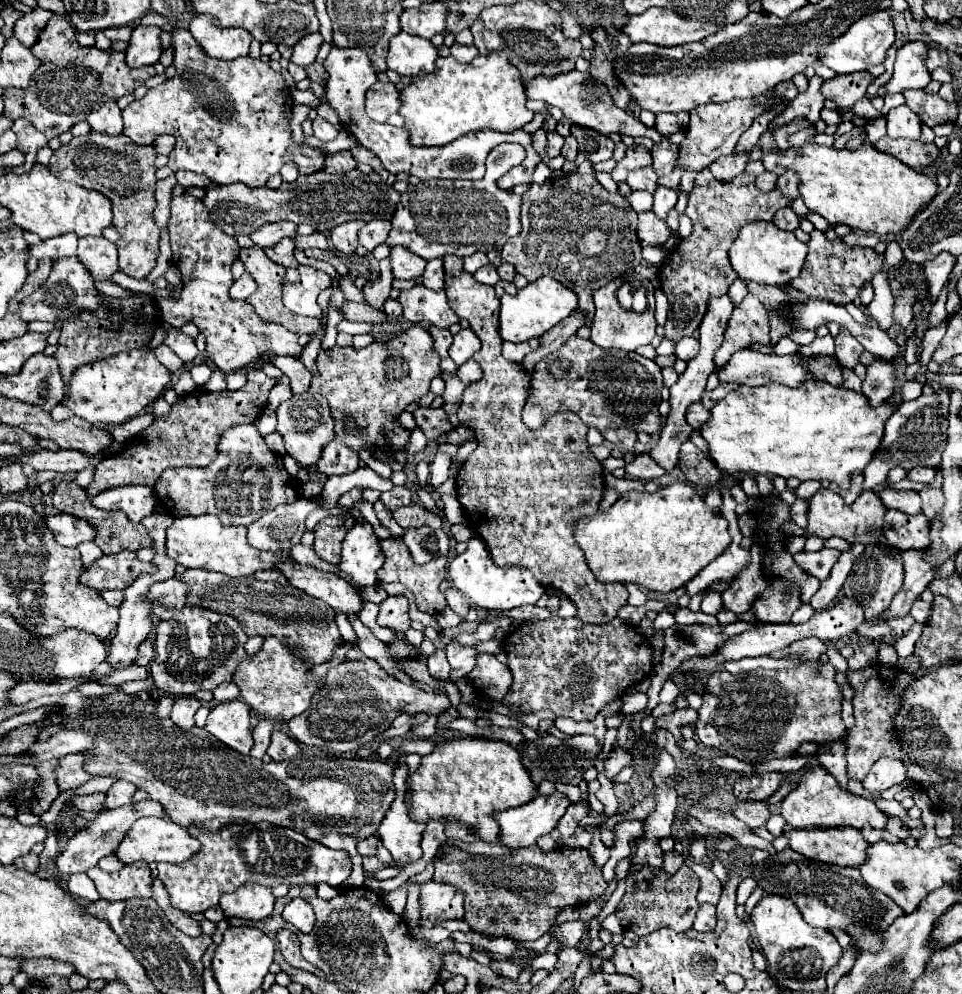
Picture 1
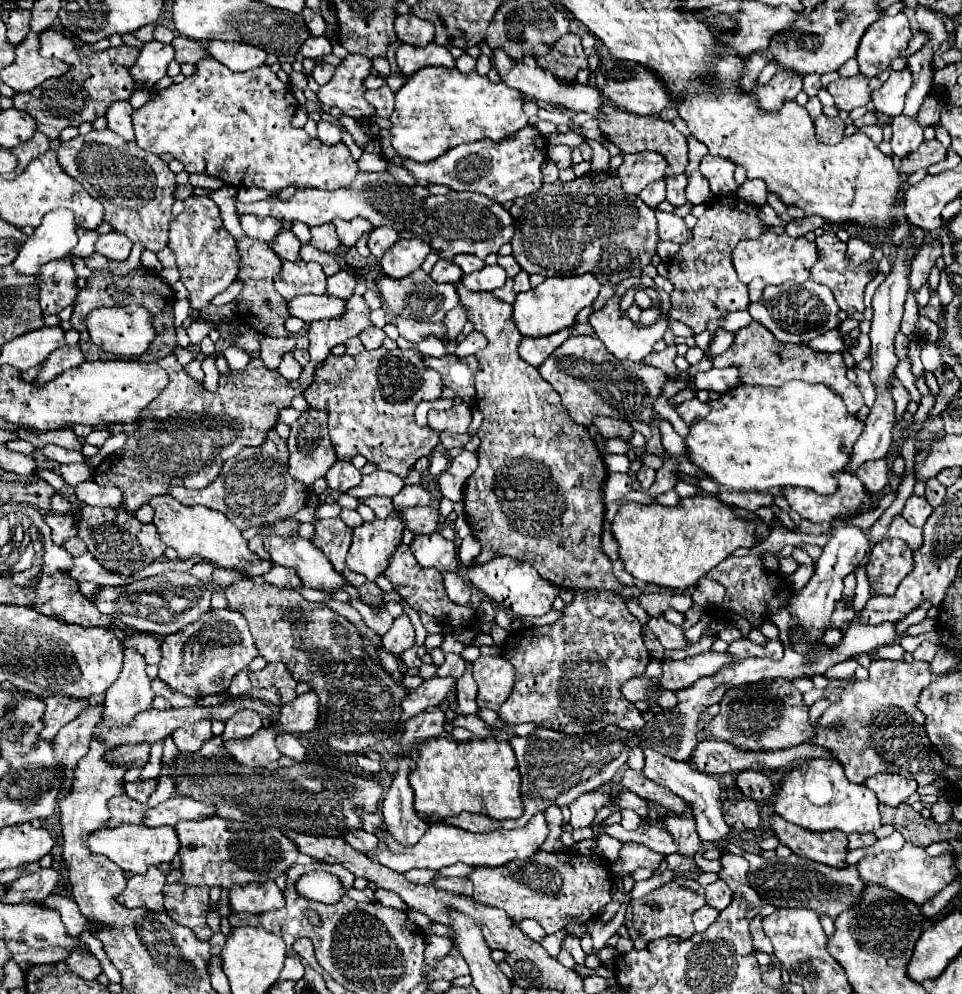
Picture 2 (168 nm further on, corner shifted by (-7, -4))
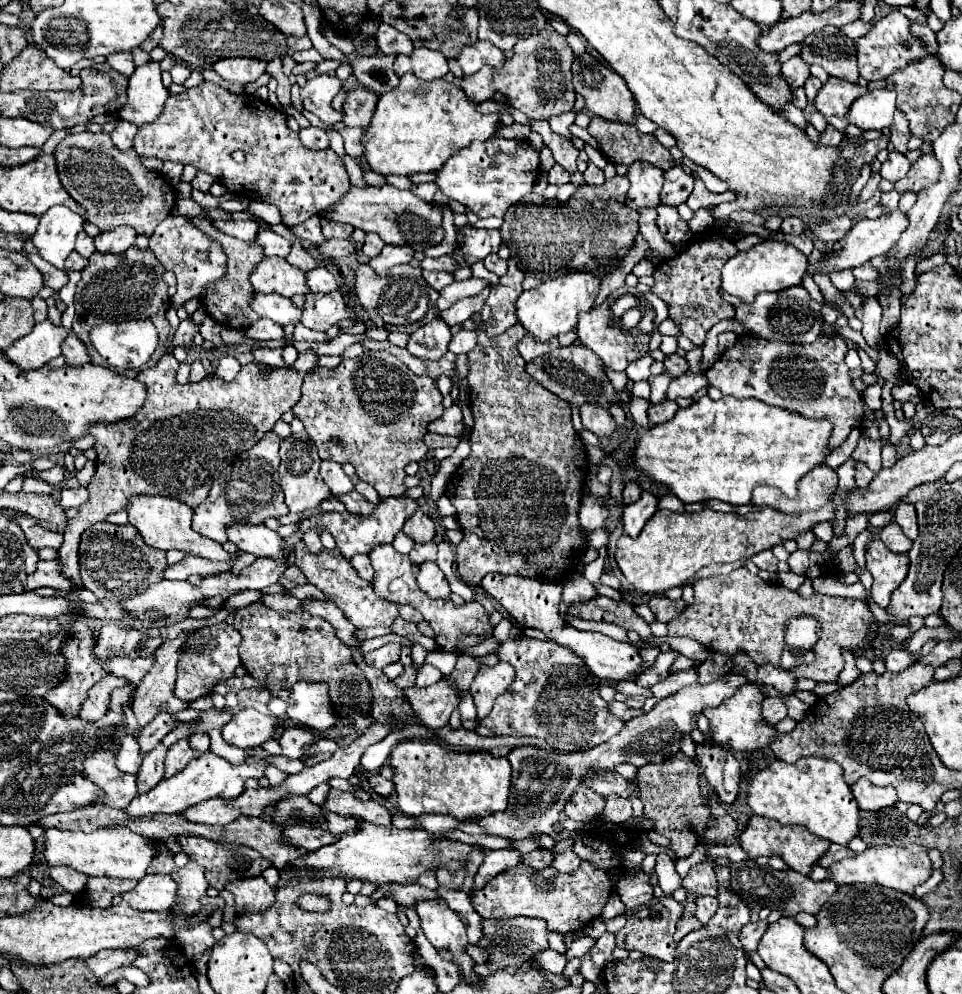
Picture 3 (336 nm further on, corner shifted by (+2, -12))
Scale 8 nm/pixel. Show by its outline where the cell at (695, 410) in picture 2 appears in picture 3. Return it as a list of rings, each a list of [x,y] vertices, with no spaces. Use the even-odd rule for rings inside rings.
[[[663,400],[659,404],[651,404],[649,402],[649,408],[647,408],[647,416],[653,424],[659,424],[659,422],[665,422],[665,420],[671,420],[677,412],[677,404],[671,402],[671,400]]]

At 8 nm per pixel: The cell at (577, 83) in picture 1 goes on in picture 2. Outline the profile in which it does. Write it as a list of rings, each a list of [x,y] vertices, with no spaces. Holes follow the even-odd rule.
[[[494,52],[494,68],[498,70],[502,82],[506,82],[510,88],[520,90],[526,96],[532,96],[536,100],[542,100],[554,108],[570,110],[570,112],[586,112],[592,118],[600,118],[600,106],[602,106],[602,94],[592,84],[580,84],[578,80],[562,80],[554,76],[550,70],[544,70],[538,66],[534,56],[528,56],[524,60],[514,60],[506,56],[504,52]]]

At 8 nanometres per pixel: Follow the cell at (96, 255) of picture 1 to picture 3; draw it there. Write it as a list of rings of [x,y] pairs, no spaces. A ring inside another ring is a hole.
[[[117,226],[113,230],[101,232],[95,238],[95,246],[101,252],[125,252],[131,244],[135,244],[137,232],[131,226]]]

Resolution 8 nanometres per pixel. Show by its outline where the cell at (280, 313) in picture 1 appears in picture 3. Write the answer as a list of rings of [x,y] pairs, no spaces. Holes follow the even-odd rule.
[[[201,216],[193,218],[191,222],[193,222],[193,226],[197,226],[201,232],[205,232],[205,234],[211,236],[213,240],[217,240],[217,242],[221,244],[225,256],[227,256],[227,274],[225,274],[221,280],[211,282],[211,284],[205,288],[205,292],[201,294],[201,304],[203,304],[203,308],[205,308],[205,312],[207,312],[213,320],[217,320],[221,326],[225,326],[225,328],[235,328],[235,330],[247,328],[249,324],[253,324],[253,322],[259,320],[259,316],[249,308],[249,300],[251,300],[253,294],[255,294],[255,292],[253,292],[253,286],[249,284],[249,272],[253,270],[253,264],[255,264],[257,260],[261,260],[263,248],[261,248],[257,242],[243,242],[243,240],[237,240],[237,238],[233,238],[233,236],[225,236],[223,232],[215,230],[209,220],[205,220],[205,218],[201,218]]]

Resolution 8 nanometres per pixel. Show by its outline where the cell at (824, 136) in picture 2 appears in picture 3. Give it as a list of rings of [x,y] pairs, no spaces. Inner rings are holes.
[[[827,126],[827,130],[821,132],[821,138],[819,138],[819,142],[823,146],[839,146],[841,140],[843,140],[843,134],[839,130],[835,130],[833,126]]]

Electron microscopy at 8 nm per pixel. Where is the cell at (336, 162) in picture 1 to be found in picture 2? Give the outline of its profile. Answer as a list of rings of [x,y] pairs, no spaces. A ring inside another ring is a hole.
[[[362,154],[360,160],[356,160],[360,172],[378,172],[378,170],[386,170],[386,158],[382,158],[380,154]]]

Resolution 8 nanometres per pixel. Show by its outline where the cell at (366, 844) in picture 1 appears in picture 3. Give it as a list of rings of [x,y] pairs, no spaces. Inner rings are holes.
[[[291,826],[291,828],[285,828],[283,830],[283,836],[289,838],[287,844],[291,846],[297,846],[297,848],[305,848],[309,852],[313,850],[319,850],[321,846],[325,844],[331,844],[335,842],[339,836],[333,836],[325,830],[319,830],[319,828],[309,828],[309,826]]]

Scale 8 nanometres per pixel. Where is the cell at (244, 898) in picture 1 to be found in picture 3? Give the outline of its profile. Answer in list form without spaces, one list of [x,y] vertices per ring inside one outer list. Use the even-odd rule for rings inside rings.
[[[263,876],[233,880],[225,886],[225,890],[229,890],[235,896],[239,914],[251,914],[251,912],[265,910],[275,900],[275,890],[265,882]]]

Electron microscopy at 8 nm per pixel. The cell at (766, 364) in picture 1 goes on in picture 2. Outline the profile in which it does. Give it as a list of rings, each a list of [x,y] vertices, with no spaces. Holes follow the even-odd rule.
[[[728,366],[728,368],[712,368],[710,372],[698,372],[696,380],[698,390],[714,390],[718,394],[730,392],[732,388],[742,384],[742,376],[740,370],[736,366]]]

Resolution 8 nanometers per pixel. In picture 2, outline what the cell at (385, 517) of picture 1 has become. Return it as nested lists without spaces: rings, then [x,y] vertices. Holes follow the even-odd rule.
[[[372,496],[372,498],[362,498],[362,504],[370,506],[374,510],[374,514],[382,520],[386,520],[392,512],[394,512],[394,506],[392,506],[392,500],[390,498],[382,498],[382,496]]]

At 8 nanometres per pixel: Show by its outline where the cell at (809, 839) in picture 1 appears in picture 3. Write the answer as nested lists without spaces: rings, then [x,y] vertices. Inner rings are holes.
[[[751,816],[745,830],[741,832],[741,836],[737,838],[739,846],[749,854],[749,858],[757,860],[759,856],[779,856],[787,862],[789,868],[797,870],[799,874],[809,874],[813,864],[827,852],[829,848],[829,840],[821,840],[817,836],[813,836],[811,832],[807,832],[803,826],[781,826],[775,820],[763,818],[763,816]]]

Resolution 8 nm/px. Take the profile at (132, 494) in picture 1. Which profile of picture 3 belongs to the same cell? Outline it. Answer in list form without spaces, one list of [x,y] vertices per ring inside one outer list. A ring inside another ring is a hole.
[[[83,486],[79,488],[65,488],[61,490],[61,506],[63,508],[79,508],[87,500],[87,490]]]

